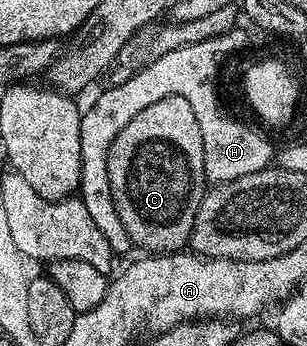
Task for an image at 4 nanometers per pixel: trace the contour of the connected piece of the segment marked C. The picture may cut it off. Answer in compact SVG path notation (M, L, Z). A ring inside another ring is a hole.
M182 97L151 103L117 136L113 153L125 160L125 173L110 168L113 198L134 246L150 254L176 253L189 245L201 199L207 192L203 135L191 103Z

